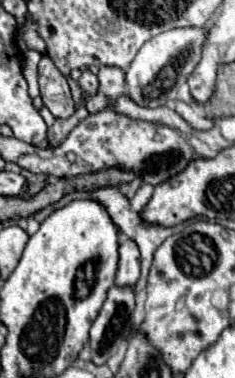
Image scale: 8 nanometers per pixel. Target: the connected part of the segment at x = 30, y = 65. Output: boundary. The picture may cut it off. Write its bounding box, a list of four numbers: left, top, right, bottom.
[23,50,41,98]

